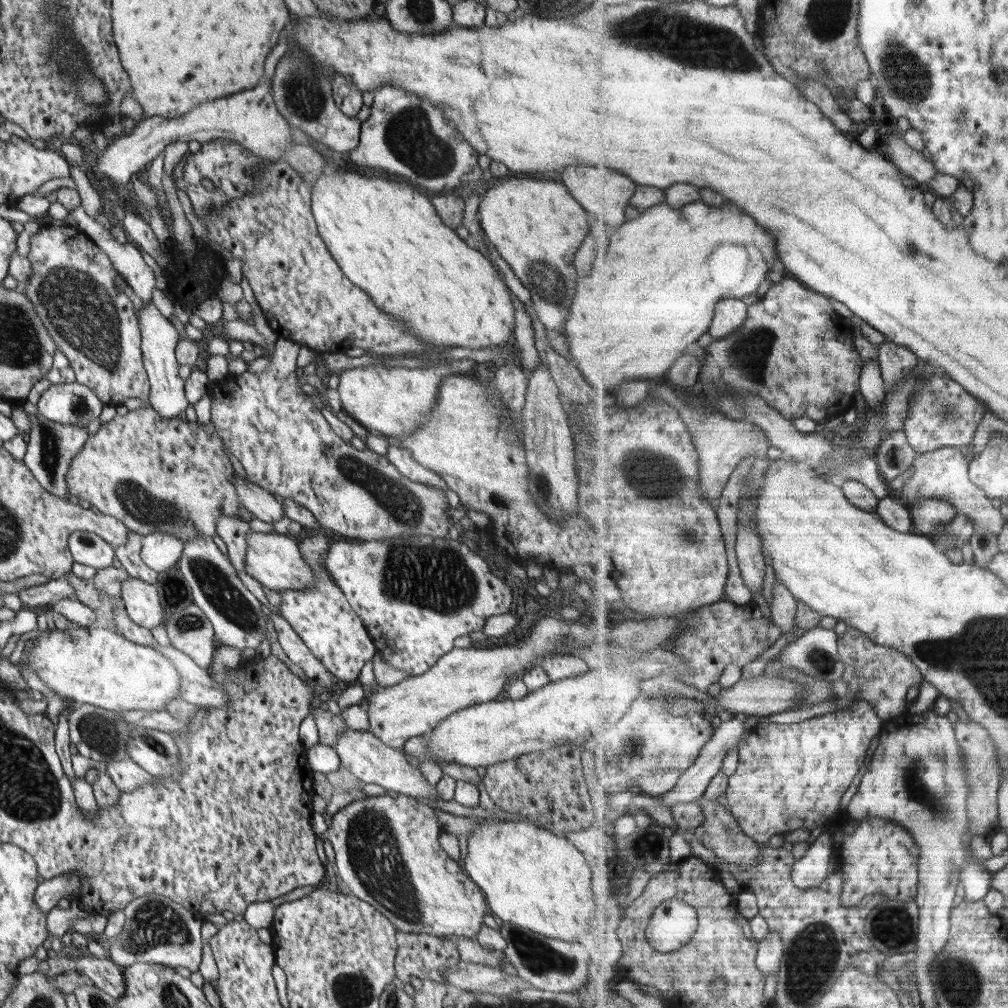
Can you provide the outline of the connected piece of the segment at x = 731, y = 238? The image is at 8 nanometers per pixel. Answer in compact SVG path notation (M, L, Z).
M698 201L680 210L668 202L654 206L642 218L628 221L614 234L608 262L606 254L600 254L600 262L594 262L590 276L584 280L578 278L578 294L572 300L572 314L566 320L571 361L598 393L612 393L624 381L661 376L688 354L706 332L711 332L719 302L731 296L732 300L740 300L757 294L768 274L782 267L775 232L736 202L716 208Z

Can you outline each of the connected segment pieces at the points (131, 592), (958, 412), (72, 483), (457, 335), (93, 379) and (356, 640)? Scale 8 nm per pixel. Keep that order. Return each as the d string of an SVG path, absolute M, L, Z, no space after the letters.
M127 578L121 584L121 599L125 604L125 609L127 610L128 616L140 626L152 630L156 626L160 626L162 622L165 622L166 614L159 599L159 594L157 593L157 588L154 584L148 584L143 580L138 580L137 578Z
M937 370L932 376L933 380L927 380L927 384L923 384L923 388L919 388L914 393L912 398L912 405L910 405L910 419L906 421L905 433L908 441L919 453L932 452L945 446L953 446L966 451L968 446L974 442L978 426L986 413L991 410L986 410L982 398L970 393L968 389L959 381L941 370Z
M152 407L140 408L134 410L134 412L128 412L126 416L116 416L111 422L100 426L98 432L94 436L88 436L86 443L82 446L82 450L76 457L72 459L70 467L68 467L68 473L66 473L66 484L68 485L70 494L77 496L79 499L86 500L90 504L96 506L102 514L112 516L115 519L121 520L130 531L138 533L138 535L146 537L146 535L152 535L152 533L166 533L170 534L186 543L188 539L194 539L196 537L208 537L212 538L217 534L216 525L217 518L221 516L229 516L230 518L239 518L240 510L242 510L242 503L239 499L238 493L235 489L234 481L234 466L230 462L230 458L226 456L224 450L228 450L224 446L224 442L220 440L220 436L214 432L214 424L208 422L208 424L198 424L198 422L182 422L180 418L162 418L158 412L155 412Z
M352 166L350 167L349 171L346 171L344 169L343 171L340 170L338 172L336 172L336 170L332 168L327 167L325 168L325 170L323 170L323 174L317 177L317 180L315 180L314 184L312 184L312 187L310 188L310 198L312 198L312 212L314 218L316 219L316 224L318 225L319 235L324 239L327 249L334 257L334 260L338 263L338 266L340 266L340 268L343 270L343 273L346 275L346 278L348 278L350 282L353 282L356 286L358 286L358 288L361 288L364 292L367 292L367 294L371 296L373 303L382 312L393 316L395 320L399 320L399 322L403 322L403 324L407 324L407 326L409 326L409 330L411 330L411 332L413 332L415 336L421 338L423 342L427 342L427 344L432 344L432 346L460 346L460 348L475 348L476 350L478 350L479 348L495 347L500 346L500 344L506 344L506 342L508 342L508 340L512 338L512 332L514 332L515 324L517 323L517 316L515 315L516 311L513 305L513 298L511 297L511 292L507 289L506 283L503 281L503 275L498 275L498 272L495 269L493 262L485 254L482 254L478 249L472 248L472 246L470 246L468 242L463 239L460 239L455 229L446 226L446 224L442 222L440 215L437 213L437 210L434 209L432 202L430 202L430 200L428 200L428 198L426 198L424 194L421 194L416 189L414 189L412 187L412 184L406 183L402 180L395 181L395 179L386 179L386 175L384 175L384 177L374 177L373 175L370 175L370 173L371 170L368 171L368 175L365 176L364 174L353 170Z
M65 224L40 226L38 232L31 236L30 242L27 258L31 262L33 273L29 280L20 284L19 289L28 295L57 348L68 357L75 381L91 388L104 405L118 407L124 405L127 398L148 401L151 386L143 365L137 309L116 285L114 280L118 272L107 253L82 229Z
M318 531L309 532L297 537L300 554L311 566L315 576L315 584L311 584L311 586L305 588L305 590L283 590L282 592L278 592L280 596L282 596L282 605L278 607L280 610L279 614L291 624L291 627L301 636L301 639L311 650L311 653L322 662L332 676L341 681L357 682L362 666L373 658L377 650L362 619L354 612L354 609L350 606L349 600L331 578L327 567L322 566L322 562L324 562L327 556L328 549L330 549L333 544L331 537L328 537L327 532Z

